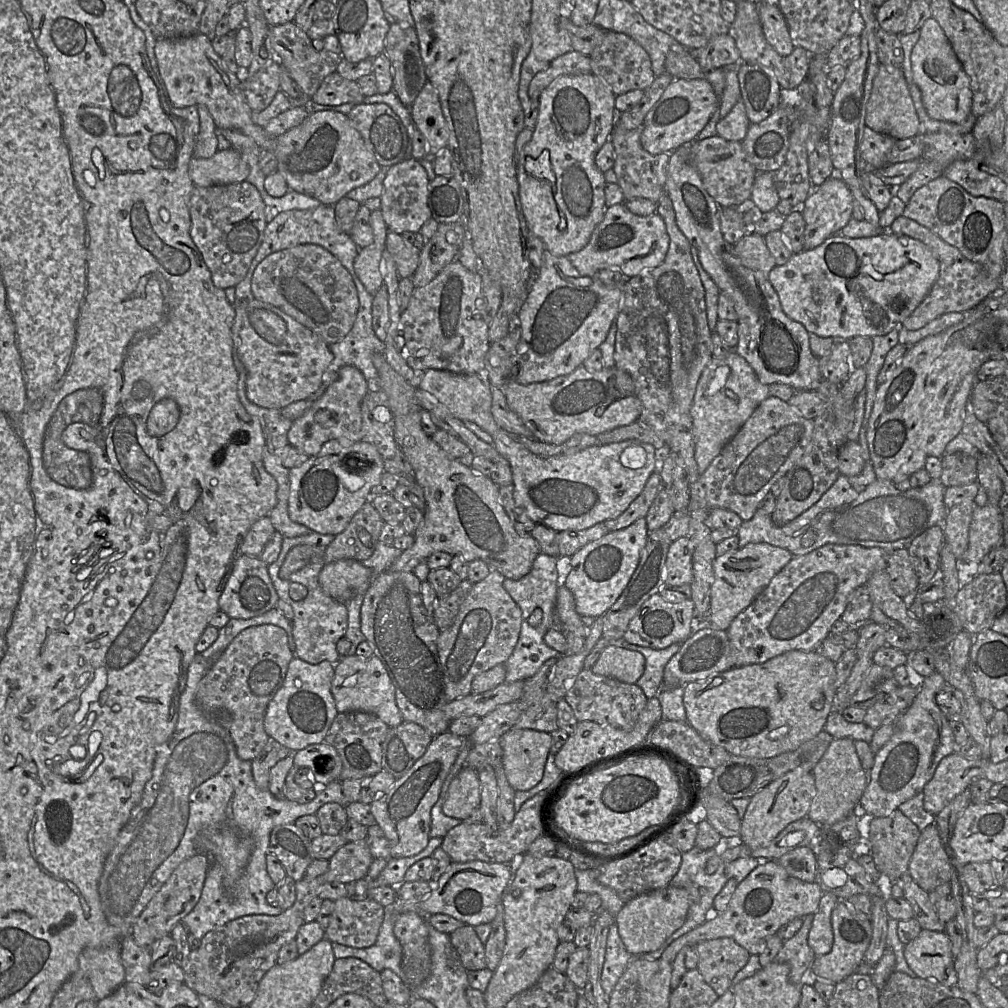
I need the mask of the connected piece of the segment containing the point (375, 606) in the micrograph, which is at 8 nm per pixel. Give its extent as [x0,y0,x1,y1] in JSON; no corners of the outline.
[360,571,450,738]

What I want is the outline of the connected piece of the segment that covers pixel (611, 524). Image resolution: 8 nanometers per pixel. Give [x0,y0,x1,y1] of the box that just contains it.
[603,472,662,531]

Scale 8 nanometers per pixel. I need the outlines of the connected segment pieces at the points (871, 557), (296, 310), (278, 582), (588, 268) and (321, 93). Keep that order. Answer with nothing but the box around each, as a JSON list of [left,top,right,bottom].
[[726,544,893,667],[251,244,359,345],[268,531,348,665],[566,203,670,278],[311,72,364,105]]

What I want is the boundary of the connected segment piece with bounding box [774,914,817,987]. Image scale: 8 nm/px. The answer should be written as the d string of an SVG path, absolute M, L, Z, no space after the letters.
M813 914L803 917L799 931L790 939L784 941L774 961L790 965L789 980L791 983L813 986L817 978L812 973L812 963L815 954L808 945L808 934L813 921Z

